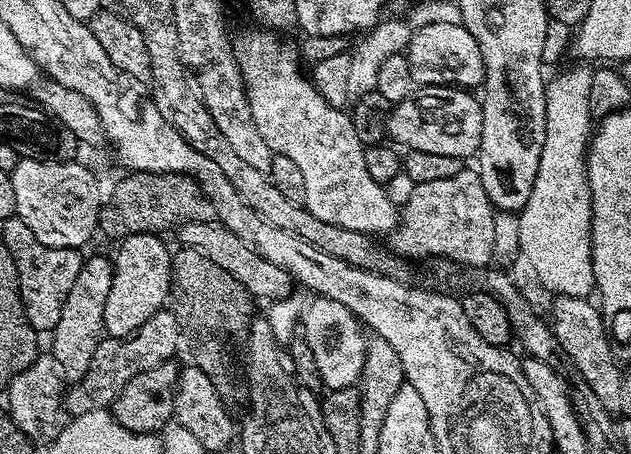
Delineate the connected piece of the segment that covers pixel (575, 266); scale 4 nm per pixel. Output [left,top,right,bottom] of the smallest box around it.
[519,69,596,297]

